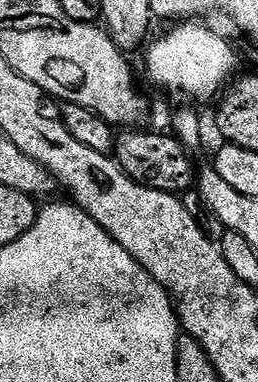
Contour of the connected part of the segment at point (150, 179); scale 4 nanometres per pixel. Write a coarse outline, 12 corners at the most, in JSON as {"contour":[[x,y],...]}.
{"contour":[[123,129],[113,158],[130,179],[170,195],[197,167],[174,134]]}

